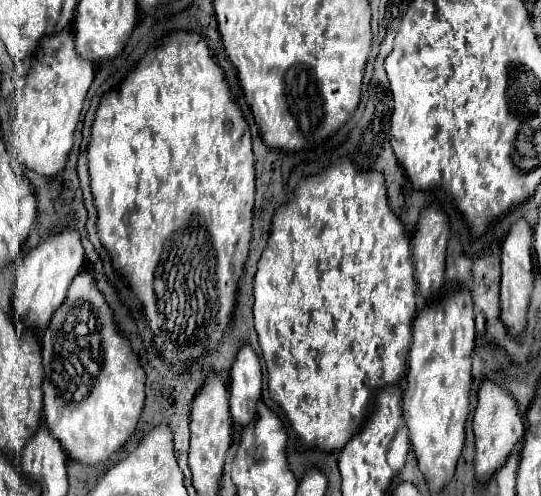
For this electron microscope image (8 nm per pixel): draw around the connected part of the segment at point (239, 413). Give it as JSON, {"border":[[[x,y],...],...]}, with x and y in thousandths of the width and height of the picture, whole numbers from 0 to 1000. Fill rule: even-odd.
{"border":[[[447,698],[440,710],[440,722],[429,738],[429,750],[425,750],[425,831],[429,831],[433,855],[436,859],[462,855],[462,847],[470,847],[470,839],[473,839],[473,823],[477,823],[481,806],[484,806],[481,726],[462,698]]]}

